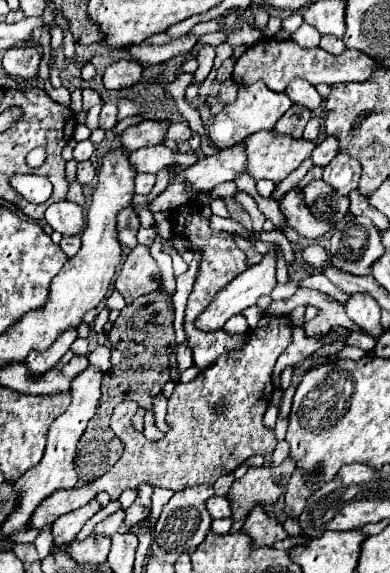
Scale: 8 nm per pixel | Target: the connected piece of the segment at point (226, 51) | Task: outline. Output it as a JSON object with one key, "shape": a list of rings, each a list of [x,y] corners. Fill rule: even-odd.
{"shape":[[[224,42],[215,48],[215,52],[216,56],[214,59],[213,67],[206,79],[206,82],[208,84],[214,82],[214,78],[216,78],[216,72],[221,66],[222,62],[227,58],[232,57],[233,47],[230,46],[230,44],[228,44],[227,42]]]}

